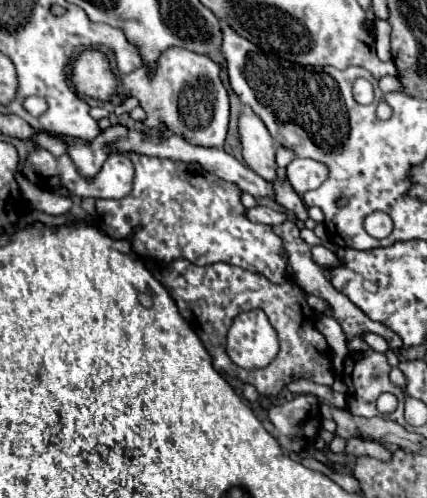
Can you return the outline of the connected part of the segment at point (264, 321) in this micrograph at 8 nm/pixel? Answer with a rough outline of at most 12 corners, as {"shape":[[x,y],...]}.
{"shape":[[264,311],[240,313],[228,355],[242,369],[272,363],[278,337]]}

